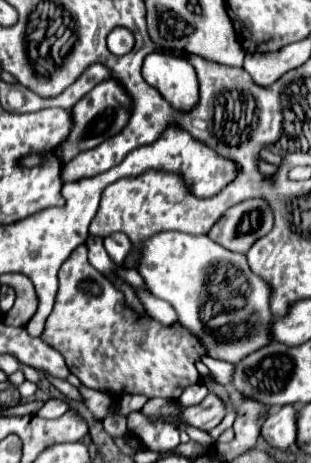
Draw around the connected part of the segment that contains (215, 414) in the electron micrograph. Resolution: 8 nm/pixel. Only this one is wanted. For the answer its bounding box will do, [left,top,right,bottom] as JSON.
[149,393,225,431]

